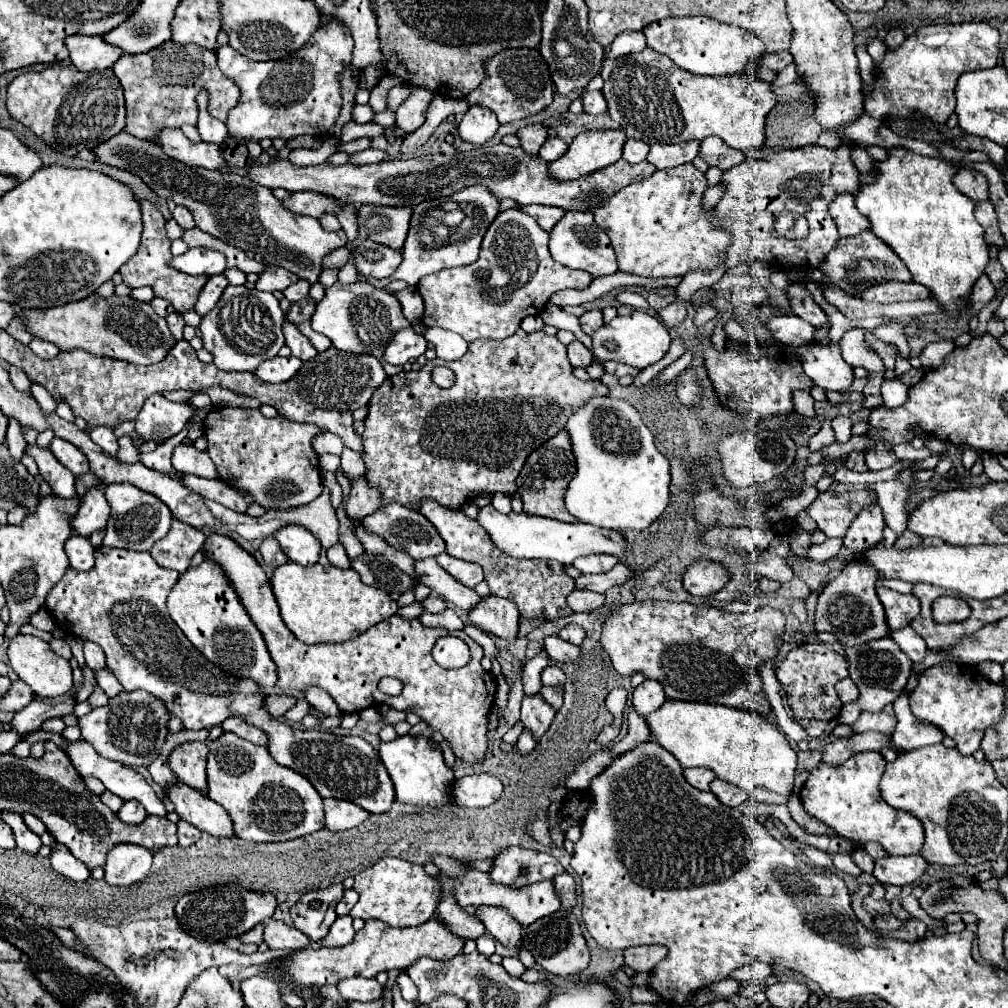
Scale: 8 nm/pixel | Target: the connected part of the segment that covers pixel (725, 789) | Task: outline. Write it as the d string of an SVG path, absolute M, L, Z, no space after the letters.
M713 780L713 784L711 784L711 792L725 804L725 806L731 806L731 808L737 808L737 806L741 806L747 798L749 798L749 794L745 792L745 790L741 790L741 788L737 788L735 784L731 786L731 784L723 784L721 780Z

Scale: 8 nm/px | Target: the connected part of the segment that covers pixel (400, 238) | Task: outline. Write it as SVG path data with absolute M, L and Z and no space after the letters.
M363 204L357 210L359 234L363 238L401 250L411 214L413 208L385 208L377 204Z

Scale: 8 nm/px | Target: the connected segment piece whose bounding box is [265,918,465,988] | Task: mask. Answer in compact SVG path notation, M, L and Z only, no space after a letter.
M431 918L429 922L421 926L409 926L409 928L393 928L387 924L381 924L379 920L365 920L365 926L355 934L353 942L341 948L325 948L325 946L309 946L305 950L297 950L283 958L283 962L275 968L267 968L265 974L273 980L289 978L289 982L301 986L301 988L321 988L321 986L337 986L337 982L353 976L361 978L375 978L379 972L391 970L405 970L415 960L427 956L437 960L449 960L457 956L463 948L465 940L451 934L437 918Z

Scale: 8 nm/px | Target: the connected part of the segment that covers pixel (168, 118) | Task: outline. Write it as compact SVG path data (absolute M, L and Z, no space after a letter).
M169 40L161 48L153 48L145 54L121 56L113 66L115 76L119 78L125 90L127 106L127 126L125 132L141 140L153 140L155 134L163 128L179 128L181 124L197 124L197 94L199 90L209 92L207 112L225 122L227 112L239 102L239 88L229 80L217 66L217 56L213 50L205 50L197 44L179 46Z

